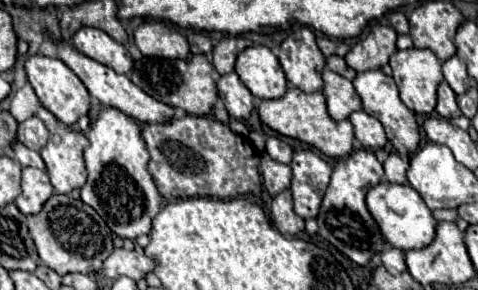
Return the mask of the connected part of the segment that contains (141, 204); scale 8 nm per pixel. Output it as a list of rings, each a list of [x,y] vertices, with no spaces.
[[[103,108],[99,118],[89,128],[89,146],[85,148],[87,182],[81,188],[81,200],[89,204],[107,226],[121,238],[135,240],[141,234],[149,234],[151,220],[161,210],[161,194],[147,172],[149,152],[141,138],[139,124],[117,108]]]

